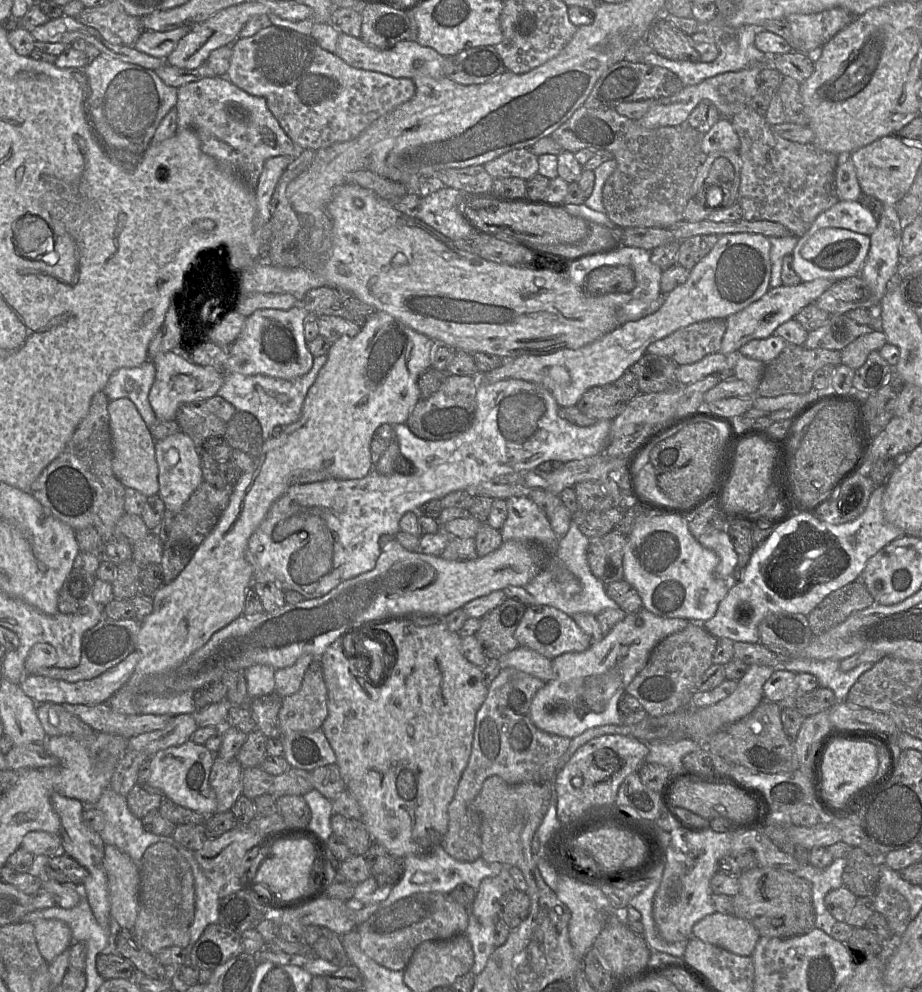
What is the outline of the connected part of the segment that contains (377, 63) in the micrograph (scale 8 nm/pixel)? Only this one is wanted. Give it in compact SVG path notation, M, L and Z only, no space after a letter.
M340 33L336 55L348 65L362 69L380 72L394 78L410 78L428 76L439 79L443 75L444 56L430 47L422 46L415 40L405 40L387 50L380 50L366 44L360 37Z

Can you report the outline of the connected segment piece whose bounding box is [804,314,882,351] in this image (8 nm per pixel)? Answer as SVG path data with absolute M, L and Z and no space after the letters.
M846 314L831 315L824 326L809 332L804 346L808 349L822 348L842 351L858 337L873 331L882 330L880 327L859 324Z

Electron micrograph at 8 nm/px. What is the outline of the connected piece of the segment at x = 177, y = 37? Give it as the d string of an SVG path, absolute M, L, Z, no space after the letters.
M182 26L170 31L145 30L134 44L137 51L152 57L166 59L178 42L191 31L192 27Z

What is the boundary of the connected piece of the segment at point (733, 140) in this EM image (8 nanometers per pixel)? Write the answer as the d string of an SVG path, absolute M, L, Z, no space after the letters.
M720 117L708 132L700 136L700 148L706 156L717 151L739 152L740 140L731 120Z

